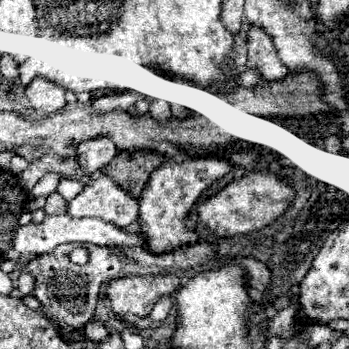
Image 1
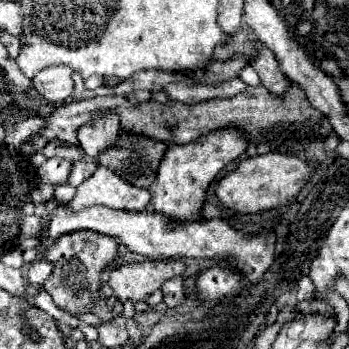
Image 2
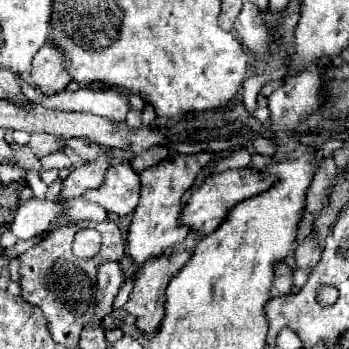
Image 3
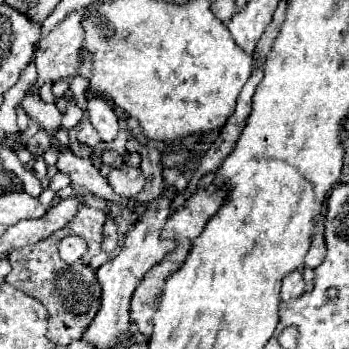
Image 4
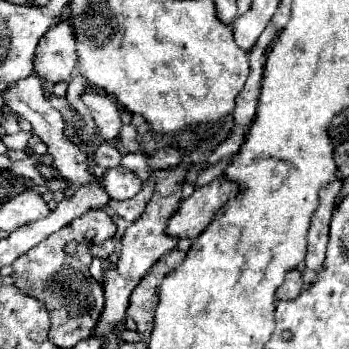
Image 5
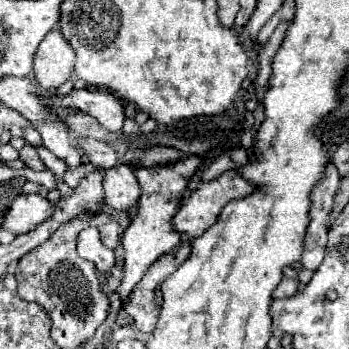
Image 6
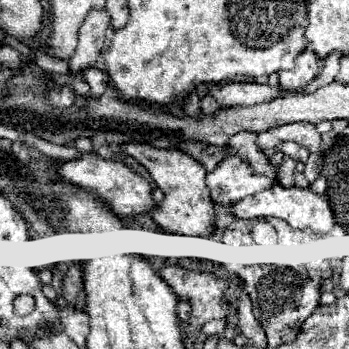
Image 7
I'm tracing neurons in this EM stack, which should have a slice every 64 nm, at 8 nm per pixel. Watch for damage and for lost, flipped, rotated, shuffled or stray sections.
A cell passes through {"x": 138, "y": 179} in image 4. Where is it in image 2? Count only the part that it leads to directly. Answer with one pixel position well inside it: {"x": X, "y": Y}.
{"x": 104, "y": 188}

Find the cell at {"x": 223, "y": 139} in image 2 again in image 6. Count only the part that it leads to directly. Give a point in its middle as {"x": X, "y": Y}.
{"x": 152, "y": 234}

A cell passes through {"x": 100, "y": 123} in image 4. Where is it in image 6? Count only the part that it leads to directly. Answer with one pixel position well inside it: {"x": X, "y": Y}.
{"x": 103, "y": 105}

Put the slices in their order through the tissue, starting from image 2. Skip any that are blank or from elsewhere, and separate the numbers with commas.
2, 1, 7, 3, 6, 5, 4

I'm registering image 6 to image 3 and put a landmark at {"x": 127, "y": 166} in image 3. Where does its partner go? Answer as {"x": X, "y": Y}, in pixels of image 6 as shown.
{"x": 127, "y": 166}

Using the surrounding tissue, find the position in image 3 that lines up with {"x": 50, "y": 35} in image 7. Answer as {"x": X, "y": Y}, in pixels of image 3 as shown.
{"x": 298, "y": 43}

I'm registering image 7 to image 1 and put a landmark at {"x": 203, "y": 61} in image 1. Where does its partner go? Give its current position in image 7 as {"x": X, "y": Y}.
{"x": 148, "y": 62}

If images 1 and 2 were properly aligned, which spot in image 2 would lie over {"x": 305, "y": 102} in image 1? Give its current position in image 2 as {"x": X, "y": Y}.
{"x": 303, "y": 107}

